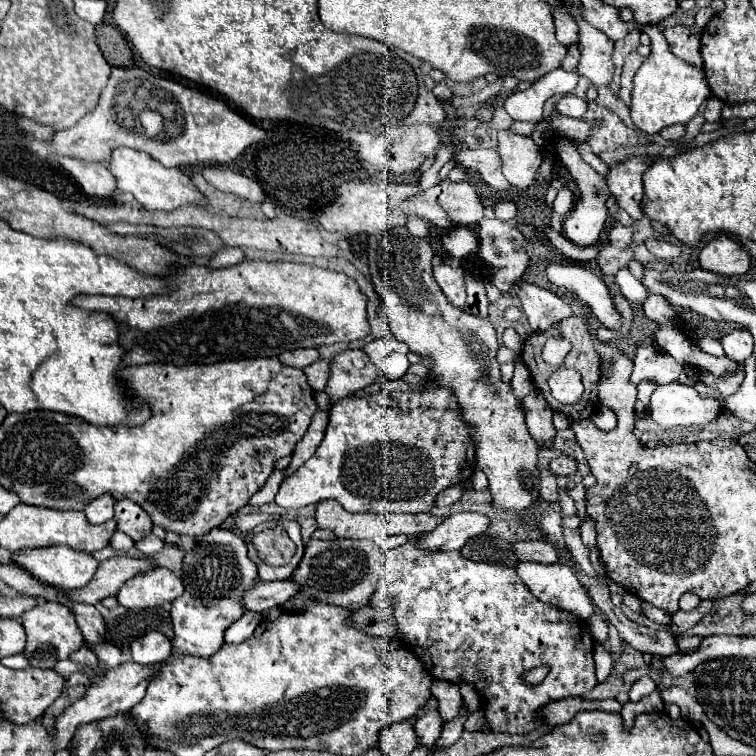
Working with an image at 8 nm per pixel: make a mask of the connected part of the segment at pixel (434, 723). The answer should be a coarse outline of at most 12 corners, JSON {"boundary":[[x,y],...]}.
{"boundary":[[438,712],[414,722],[418,744],[430,748],[442,732]]}

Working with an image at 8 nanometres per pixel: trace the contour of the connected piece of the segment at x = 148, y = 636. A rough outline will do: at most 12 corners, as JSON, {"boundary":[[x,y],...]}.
{"boundary":[[146,632],[130,644],[132,658],[152,664],[170,656],[170,638]]}

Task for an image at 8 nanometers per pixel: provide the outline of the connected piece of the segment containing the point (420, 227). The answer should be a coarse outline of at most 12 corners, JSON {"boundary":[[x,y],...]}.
{"boundary":[[408,218],[406,228],[420,238],[428,238],[430,224],[420,218]]}

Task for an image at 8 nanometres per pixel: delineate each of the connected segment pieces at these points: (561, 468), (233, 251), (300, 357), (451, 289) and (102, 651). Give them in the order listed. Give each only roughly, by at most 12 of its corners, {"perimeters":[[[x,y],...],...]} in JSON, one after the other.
{"perimeters":[[[560,456],[550,462],[556,476],[576,474],[576,458]],[[238,248],[216,252],[208,262],[210,268],[222,268],[244,260]],[[298,348],[280,354],[280,362],[296,368],[316,362],[316,348]],[[434,266],[434,278],[458,308],[466,304],[464,268]],[[108,642],[90,644],[90,650],[104,662],[116,668],[122,652]]]}

